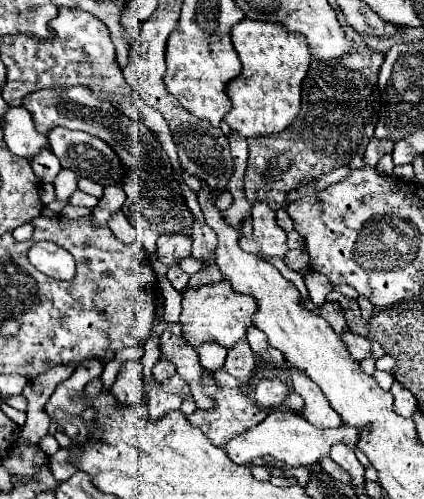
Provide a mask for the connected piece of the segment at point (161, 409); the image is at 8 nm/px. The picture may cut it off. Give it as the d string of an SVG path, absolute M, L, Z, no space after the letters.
M153 381L153 387L149 389L147 397L149 397L147 409L149 409L149 421L151 421L151 423L159 421L159 417L163 417L165 413L177 411L177 409L181 407L181 397L163 391L157 381Z

